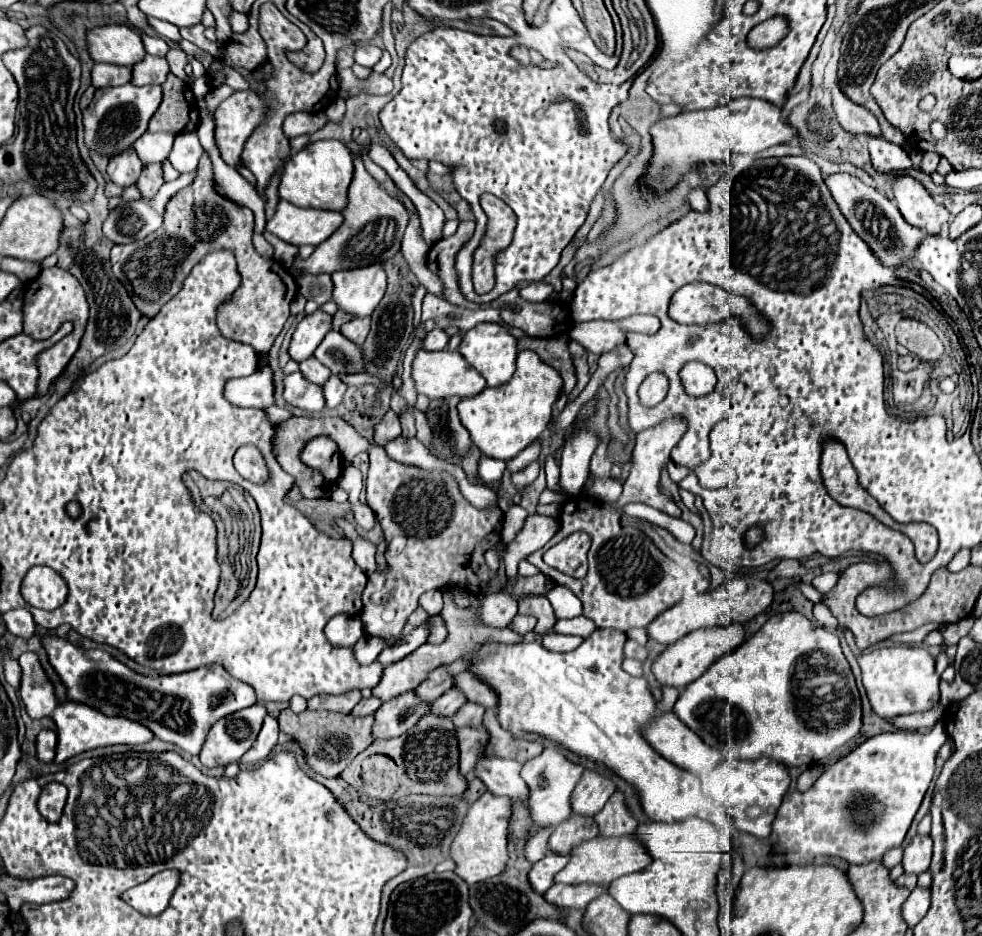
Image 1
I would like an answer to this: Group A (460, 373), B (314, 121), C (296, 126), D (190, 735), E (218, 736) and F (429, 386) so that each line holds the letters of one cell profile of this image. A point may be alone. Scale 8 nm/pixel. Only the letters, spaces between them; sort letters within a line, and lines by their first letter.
A F
B C
D
E

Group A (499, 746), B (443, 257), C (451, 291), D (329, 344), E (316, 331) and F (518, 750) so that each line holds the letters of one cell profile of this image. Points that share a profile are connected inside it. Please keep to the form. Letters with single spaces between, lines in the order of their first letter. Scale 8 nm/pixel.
A F
B C
D
E

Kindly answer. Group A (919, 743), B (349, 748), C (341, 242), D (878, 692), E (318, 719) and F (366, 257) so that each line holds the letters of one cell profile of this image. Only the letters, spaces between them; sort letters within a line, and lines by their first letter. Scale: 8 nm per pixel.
A
B E
C F
D

